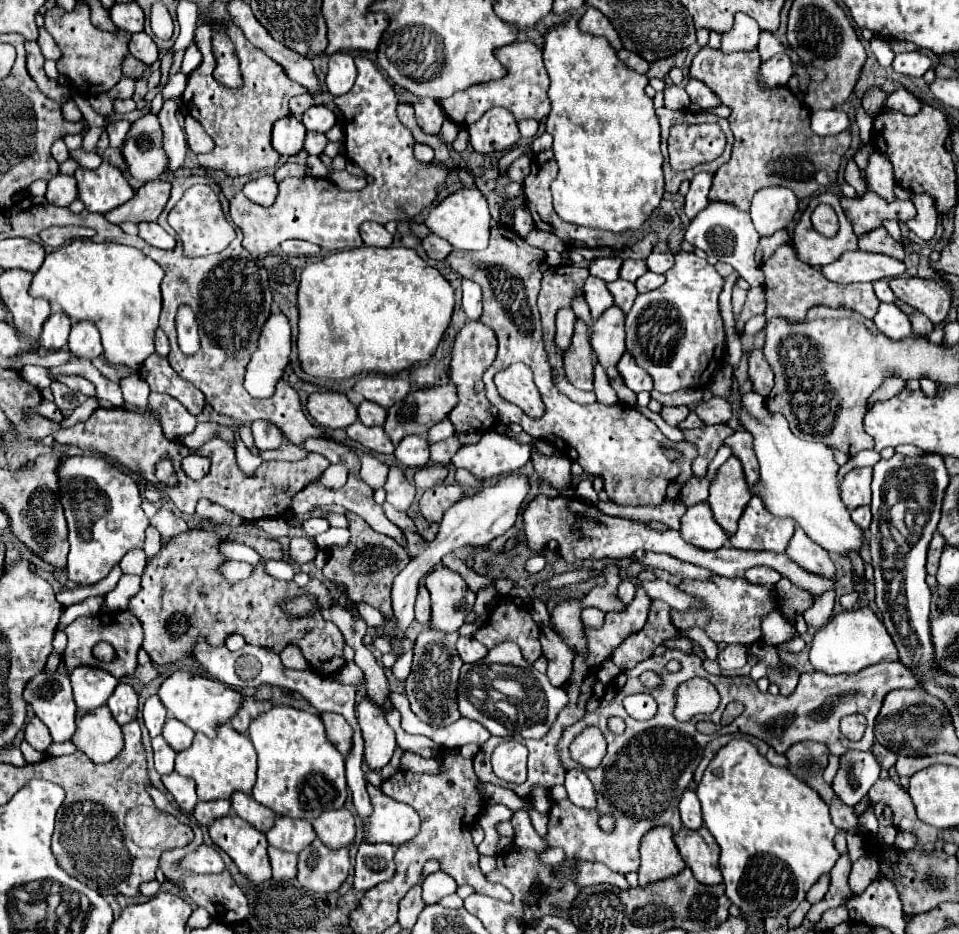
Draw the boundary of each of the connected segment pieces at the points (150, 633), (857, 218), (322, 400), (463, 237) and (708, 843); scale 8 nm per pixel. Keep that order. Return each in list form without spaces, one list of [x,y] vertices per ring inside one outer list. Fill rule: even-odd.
[[[187,530],[165,542],[159,554],[149,558],[141,576],[141,590],[129,600],[127,606],[127,610],[143,626],[143,648],[147,650],[149,658],[159,666],[179,662],[191,656],[191,646],[197,636],[209,638],[213,646],[223,646],[227,636],[241,634],[247,644],[269,648],[277,654],[285,646],[295,644],[301,648],[301,654],[315,674],[319,674],[321,678],[337,674],[345,666],[345,640],[341,630],[333,622],[323,620],[321,614],[307,618],[307,622],[291,622],[291,618],[287,618],[277,606],[279,598],[295,594],[315,594],[319,602],[323,602],[323,606],[331,606],[333,596],[329,592],[329,586],[317,578],[311,578],[303,588],[299,588],[293,580],[275,580],[265,572],[265,562],[283,558],[285,550],[281,548],[281,544],[265,536],[233,534],[229,538],[221,538],[211,530]],[[225,540],[247,544],[261,556],[247,580],[229,584],[217,572],[217,564],[227,562],[227,558],[221,554],[221,544]]]
[[[863,196],[857,200],[843,198],[843,210],[847,218],[851,220],[853,232],[857,236],[879,228],[883,220],[903,220],[905,222],[905,220],[915,218],[917,214],[911,200],[887,202],[879,196]]]
[[[313,392],[307,400],[307,410],[327,428],[347,428],[357,420],[357,408],[339,392]]]
[[[461,188],[459,192],[449,194],[429,212],[425,224],[431,228],[433,234],[447,240],[457,250],[483,250],[489,242],[491,216],[489,216],[487,200],[477,188]]]
[[[681,828],[677,834],[673,834],[673,842],[685,860],[685,864],[691,868],[693,876],[701,884],[719,884],[721,882],[721,870],[719,870],[719,844],[711,834],[707,834],[707,828],[699,830],[687,830]]]

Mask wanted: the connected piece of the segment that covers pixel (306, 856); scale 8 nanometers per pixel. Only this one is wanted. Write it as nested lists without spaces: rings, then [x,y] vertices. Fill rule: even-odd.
[[[313,840],[299,852],[297,880],[311,892],[335,892],[347,878],[349,850],[329,850],[321,840]]]

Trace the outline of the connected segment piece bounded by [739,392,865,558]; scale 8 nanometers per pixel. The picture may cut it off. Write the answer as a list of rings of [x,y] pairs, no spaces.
[[[757,392],[741,394],[739,424],[753,436],[753,450],[759,460],[759,482],[753,486],[753,494],[763,500],[765,508],[773,516],[793,518],[807,536],[827,552],[845,558],[849,552],[861,552],[865,530],[851,520],[851,512],[843,506],[837,484],[839,464],[835,462],[833,450],[821,442],[797,438],[791,432],[787,418],[769,412],[765,398]]]

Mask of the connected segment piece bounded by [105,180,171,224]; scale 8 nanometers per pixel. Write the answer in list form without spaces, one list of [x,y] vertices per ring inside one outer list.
[[[153,180],[143,184],[137,194],[125,202],[123,206],[111,210],[105,214],[105,218],[111,224],[121,224],[121,222],[147,222],[147,220],[157,220],[165,202],[169,200],[171,184],[163,180]]]

